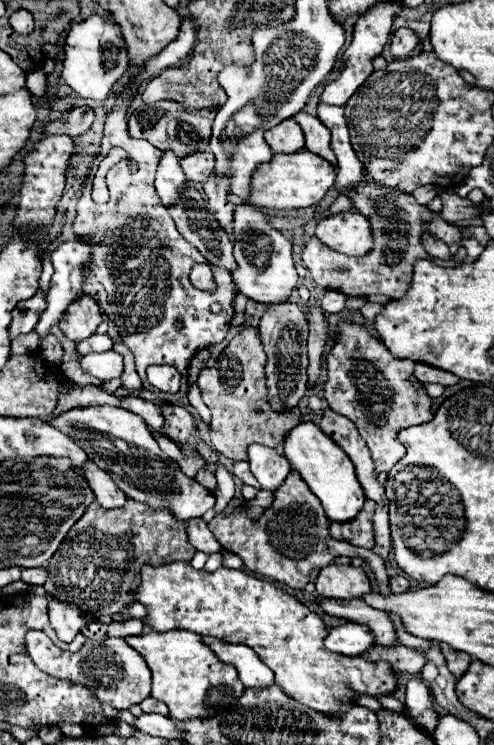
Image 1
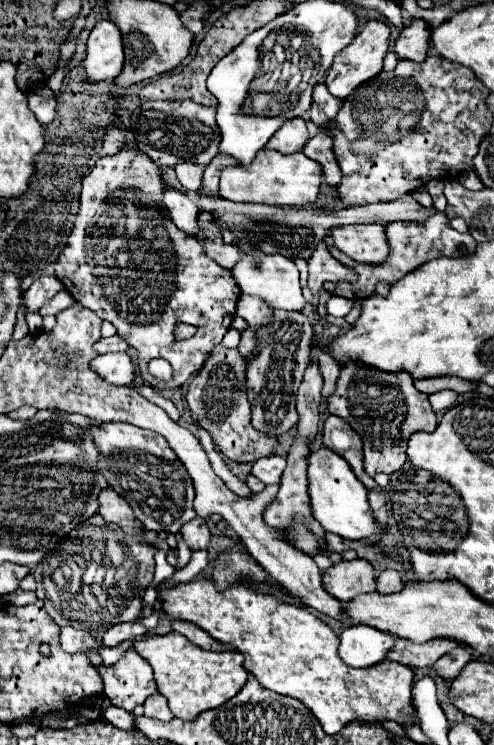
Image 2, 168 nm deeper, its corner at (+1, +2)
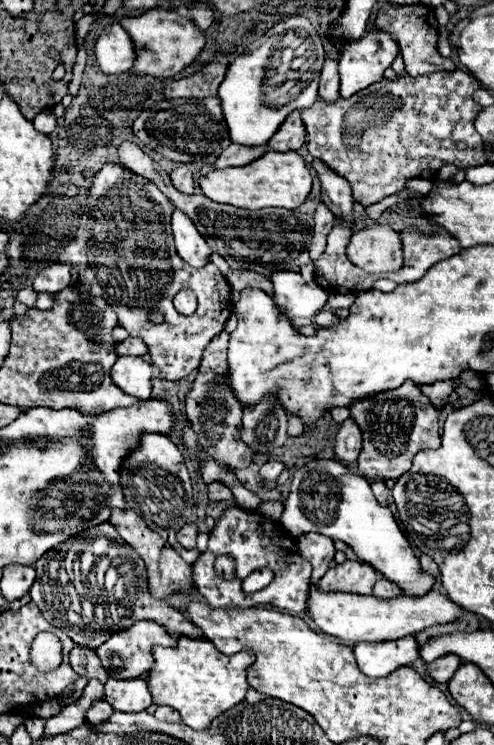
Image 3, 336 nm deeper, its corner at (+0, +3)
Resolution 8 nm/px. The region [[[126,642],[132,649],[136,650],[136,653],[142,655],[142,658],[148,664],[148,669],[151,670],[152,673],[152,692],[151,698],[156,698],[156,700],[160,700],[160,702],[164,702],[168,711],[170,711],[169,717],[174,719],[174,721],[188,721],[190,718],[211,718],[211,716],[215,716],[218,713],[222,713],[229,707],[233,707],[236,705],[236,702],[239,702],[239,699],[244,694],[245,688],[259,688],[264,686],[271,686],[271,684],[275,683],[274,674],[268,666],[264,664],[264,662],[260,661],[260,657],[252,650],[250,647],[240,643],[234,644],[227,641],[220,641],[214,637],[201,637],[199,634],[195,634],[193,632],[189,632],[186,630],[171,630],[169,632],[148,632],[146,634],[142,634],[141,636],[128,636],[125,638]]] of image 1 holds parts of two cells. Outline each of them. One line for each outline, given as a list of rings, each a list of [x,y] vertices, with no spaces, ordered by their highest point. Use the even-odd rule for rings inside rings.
[[[186,630],[152,631],[125,639],[136,653],[142,655],[151,670],[151,698],[164,702],[170,711],[169,717],[174,721],[211,718],[236,705],[244,694],[245,686],[236,667],[218,659],[199,634]]]
[[[202,637],[202,642],[211,648],[222,662],[236,667],[245,688],[259,688],[275,683],[272,670],[260,661],[260,657],[250,647],[242,643],[220,641],[214,637]]]

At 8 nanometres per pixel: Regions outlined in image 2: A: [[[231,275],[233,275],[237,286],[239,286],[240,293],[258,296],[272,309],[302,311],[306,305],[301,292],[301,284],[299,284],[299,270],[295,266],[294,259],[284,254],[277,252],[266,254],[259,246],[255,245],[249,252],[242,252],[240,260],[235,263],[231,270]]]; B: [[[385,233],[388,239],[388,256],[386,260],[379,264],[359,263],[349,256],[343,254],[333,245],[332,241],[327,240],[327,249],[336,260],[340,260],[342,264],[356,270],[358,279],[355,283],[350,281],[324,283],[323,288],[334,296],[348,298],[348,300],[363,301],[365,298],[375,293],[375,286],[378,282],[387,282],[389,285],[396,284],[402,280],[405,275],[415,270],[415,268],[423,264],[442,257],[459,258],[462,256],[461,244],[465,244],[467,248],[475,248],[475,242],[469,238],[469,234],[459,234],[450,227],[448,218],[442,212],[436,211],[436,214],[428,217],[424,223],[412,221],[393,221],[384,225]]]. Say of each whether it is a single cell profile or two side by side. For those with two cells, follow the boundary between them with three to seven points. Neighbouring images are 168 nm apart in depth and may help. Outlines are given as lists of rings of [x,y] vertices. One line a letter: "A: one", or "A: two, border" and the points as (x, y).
A: one
B: one

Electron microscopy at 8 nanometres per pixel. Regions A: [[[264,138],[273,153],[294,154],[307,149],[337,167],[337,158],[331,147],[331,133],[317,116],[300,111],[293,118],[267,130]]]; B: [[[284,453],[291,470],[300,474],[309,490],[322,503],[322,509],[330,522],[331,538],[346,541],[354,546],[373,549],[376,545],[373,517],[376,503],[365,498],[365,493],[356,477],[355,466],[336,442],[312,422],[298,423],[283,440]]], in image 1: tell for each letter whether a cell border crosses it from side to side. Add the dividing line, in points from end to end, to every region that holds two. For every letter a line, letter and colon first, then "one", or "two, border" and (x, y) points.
A: two, border (292, 119), (301, 128), (305, 148)
B: two, border (366, 498), (358, 513), (349, 521), (334, 521), (330, 523)

